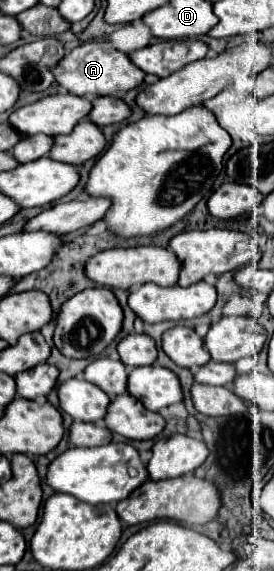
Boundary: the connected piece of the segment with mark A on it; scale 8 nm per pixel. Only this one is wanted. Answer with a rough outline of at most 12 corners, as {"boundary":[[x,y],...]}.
{"boundary":[[107,41],[81,43],[53,73],[73,95],[123,95],[145,73]]}

